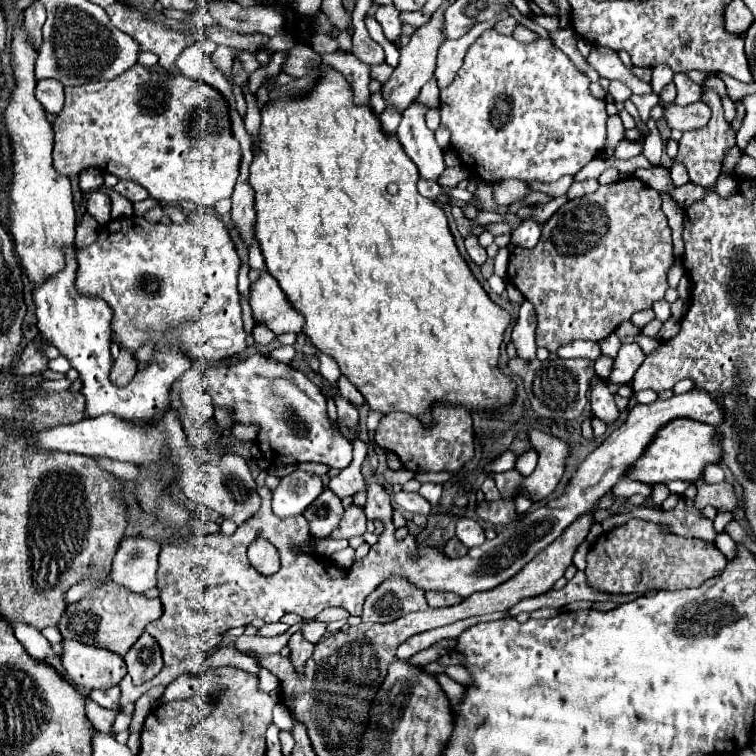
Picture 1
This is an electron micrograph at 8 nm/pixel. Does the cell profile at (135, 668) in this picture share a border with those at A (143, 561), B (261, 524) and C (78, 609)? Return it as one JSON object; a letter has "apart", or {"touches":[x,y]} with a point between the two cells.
{"A":"apart","B":{"touches":[161,657]},"C":{"touches":[134,643]}}

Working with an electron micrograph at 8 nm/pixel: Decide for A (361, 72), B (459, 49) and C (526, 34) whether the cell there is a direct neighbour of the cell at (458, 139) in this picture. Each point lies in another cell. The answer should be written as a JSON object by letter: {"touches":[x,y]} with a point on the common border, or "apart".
{"A":"apart","B":{"touches":[464,56]},"C":{"touches":[523,42]}}

